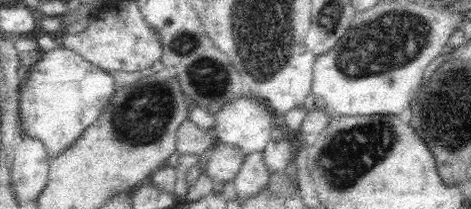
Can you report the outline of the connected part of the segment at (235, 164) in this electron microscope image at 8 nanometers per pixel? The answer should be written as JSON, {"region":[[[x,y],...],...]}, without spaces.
{"region":[[[216,142],[213,148],[214,153],[206,164],[206,174],[213,182],[233,180],[245,164],[245,151],[221,142]]]}

